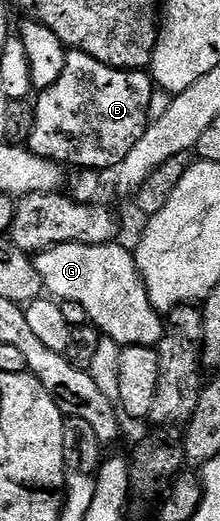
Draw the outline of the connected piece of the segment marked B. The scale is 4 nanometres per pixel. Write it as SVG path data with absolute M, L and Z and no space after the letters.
M69 50L59 80L36 95L33 107L35 128L27 143L28 149L40 158L56 162L65 168L81 166L77 168L85 172L112 171L120 167L123 160L127 160L127 152L139 144L143 132L149 126L148 105L151 104L154 89L155 83L146 71L120 70L95 60L95 56L82 50Z

